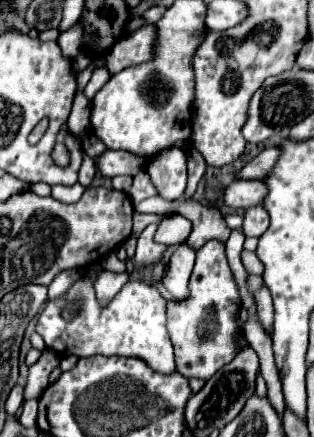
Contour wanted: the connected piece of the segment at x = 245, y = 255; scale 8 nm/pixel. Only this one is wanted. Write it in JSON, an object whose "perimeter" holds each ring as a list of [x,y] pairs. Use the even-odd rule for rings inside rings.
{"perimeter":[[[242,252],[242,262],[244,262],[244,268],[252,274],[262,274],[264,272],[264,264],[260,264],[260,258],[252,252]]]}

